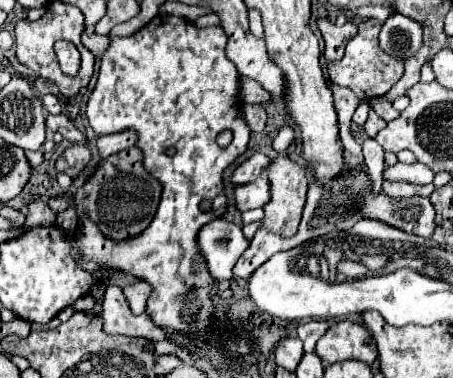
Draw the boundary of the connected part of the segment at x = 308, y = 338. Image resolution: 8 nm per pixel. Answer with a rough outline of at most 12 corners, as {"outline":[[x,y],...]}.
{"outline":[[308,321],[296,329],[304,351],[312,353],[326,333],[326,321]]}

